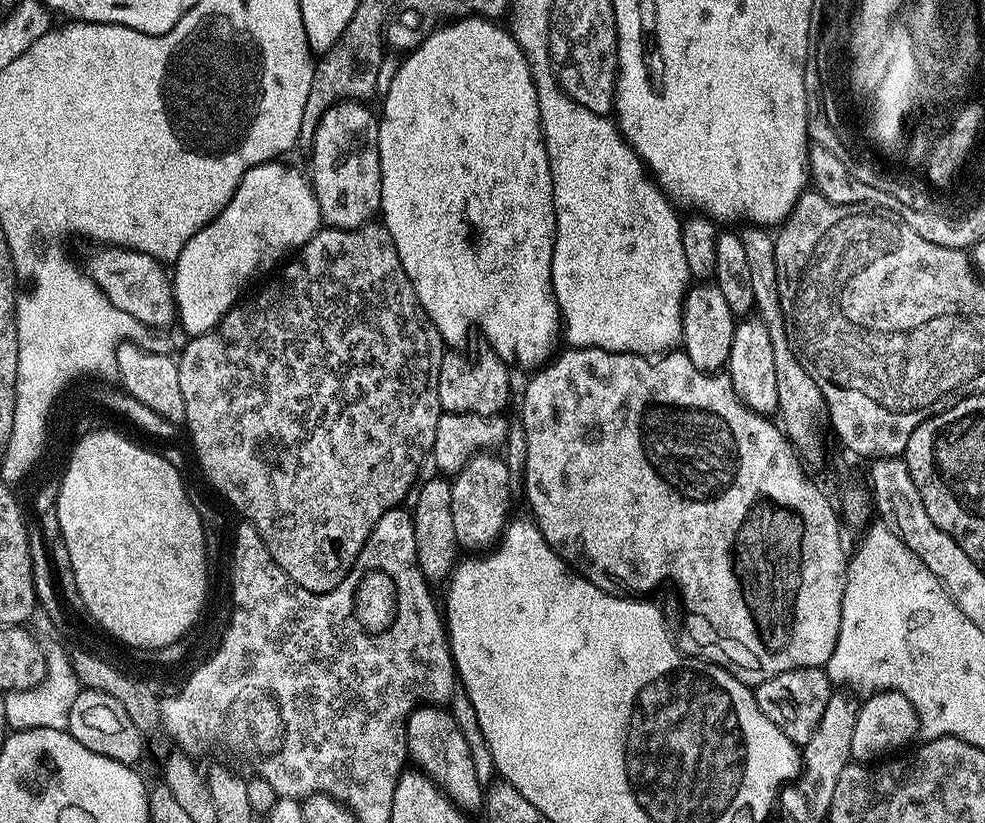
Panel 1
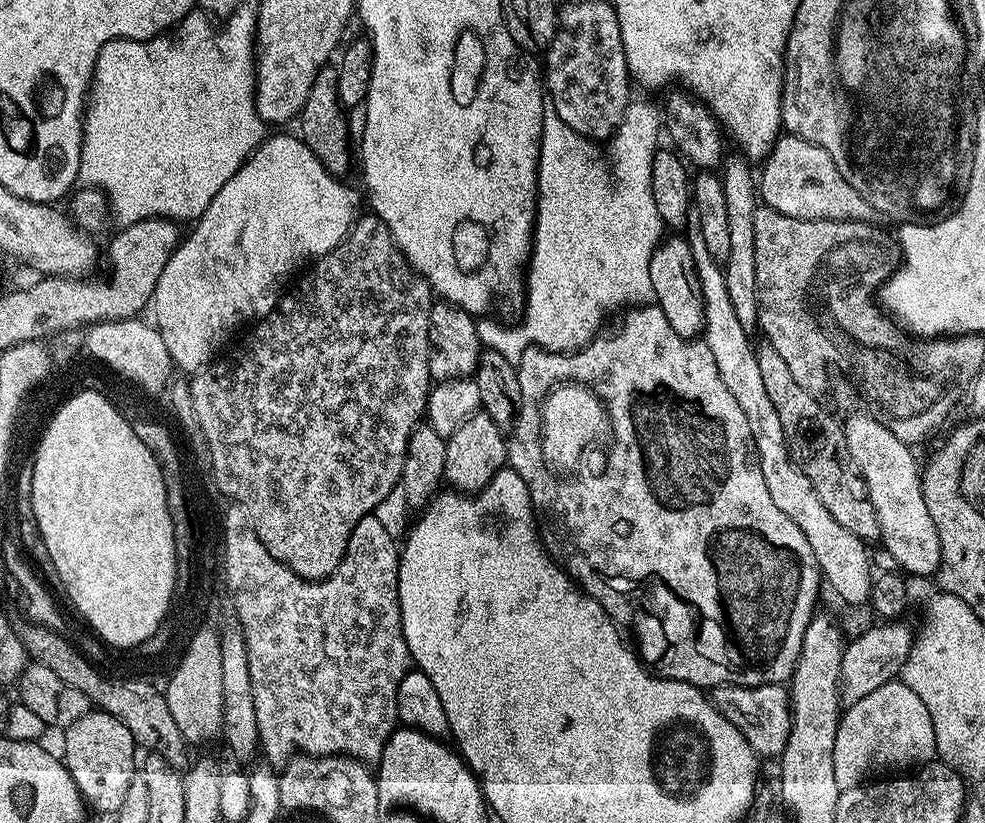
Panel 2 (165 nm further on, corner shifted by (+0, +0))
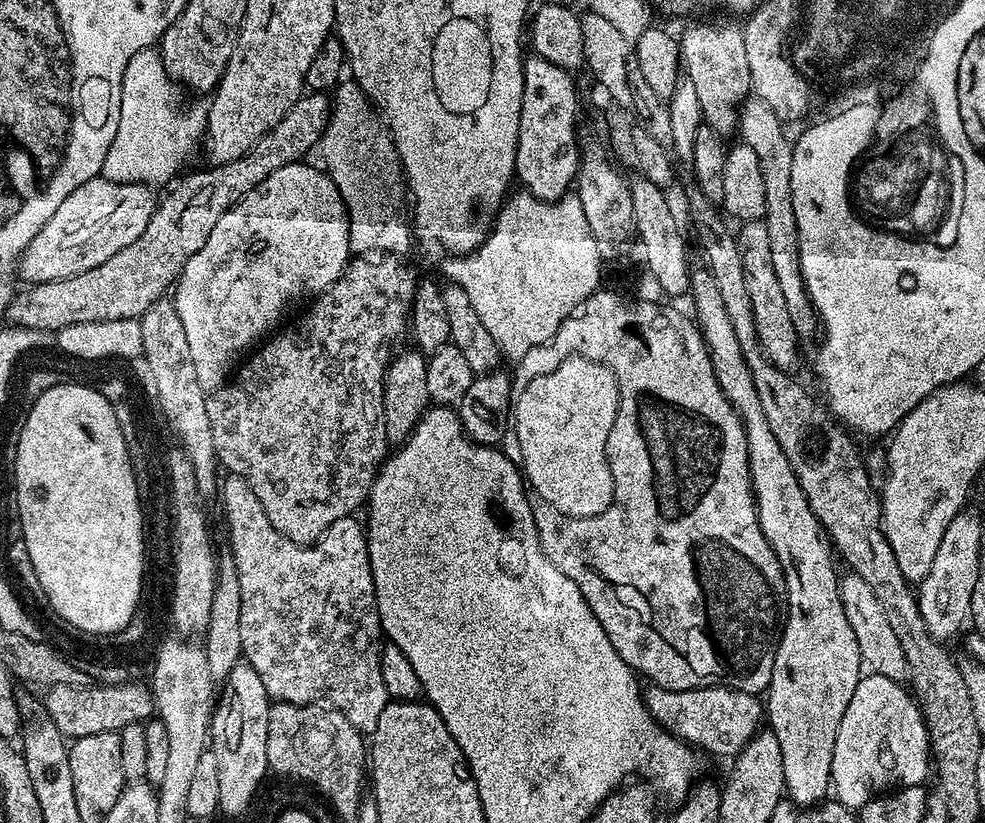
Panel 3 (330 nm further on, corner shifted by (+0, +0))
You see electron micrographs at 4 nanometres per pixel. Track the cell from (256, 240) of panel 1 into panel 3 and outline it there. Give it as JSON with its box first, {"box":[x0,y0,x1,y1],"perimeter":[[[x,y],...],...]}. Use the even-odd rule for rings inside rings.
{"box":[175,162,352,394],"perimeter":[[[308,162],[287,164],[274,170],[274,174],[267,176],[258,187],[250,190],[250,194],[226,210],[226,214],[218,218],[214,230],[210,230],[210,238],[206,238],[202,250],[186,262],[182,274],[176,279],[175,305],[186,330],[199,385],[207,394],[221,388],[233,375],[245,353],[285,319],[283,316],[288,304],[303,296],[319,296],[344,273],[344,267],[348,265],[352,248],[347,206],[342,194],[326,171],[304,163]]]}

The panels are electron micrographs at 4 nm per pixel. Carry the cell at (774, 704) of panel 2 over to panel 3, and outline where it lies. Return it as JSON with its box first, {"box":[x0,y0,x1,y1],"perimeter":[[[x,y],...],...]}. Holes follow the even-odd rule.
{"box":[644,686,762,756],"perimeter":[[[717,686],[694,690],[666,690],[649,687],[644,692],[644,705],[662,727],[697,750],[705,748],[716,756],[736,756],[762,728],[762,704],[751,692]]]}

